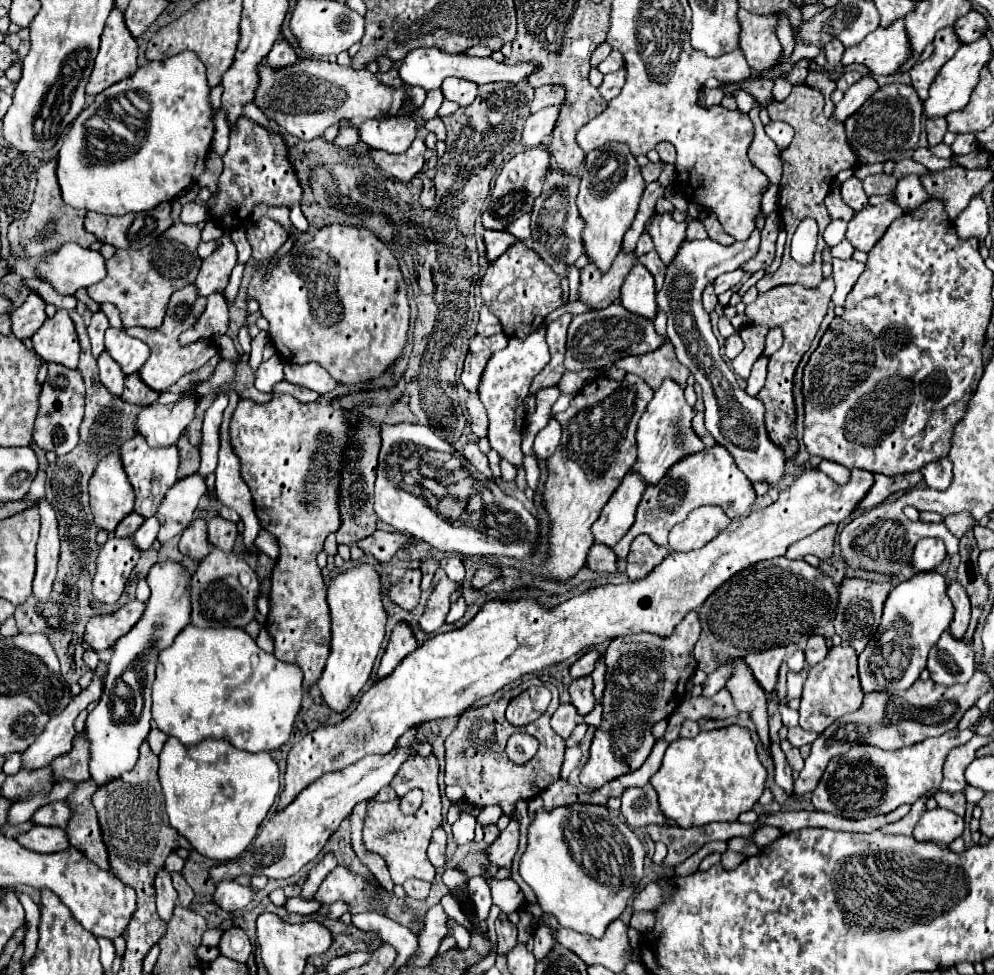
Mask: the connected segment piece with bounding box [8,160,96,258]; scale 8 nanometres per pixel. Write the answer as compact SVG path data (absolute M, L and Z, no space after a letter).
M56 160L44 164L38 170L38 184L36 184L36 194L34 194L34 202L32 208L28 212L26 220L18 220L12 222L8 228L8 240L12 246L12 254L14 256L22 256L22 258L38 258L38 256L46 256L56 252L62 244L66 242L76 242L82 248L90 248L96 238L84 230L84 216L86 210L76 210L72 206L66 206L62 202L60 196L60 186L56 180Z

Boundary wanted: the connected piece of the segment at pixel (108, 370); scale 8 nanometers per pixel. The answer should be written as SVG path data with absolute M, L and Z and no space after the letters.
M102 352L98 358L98 376L100 382L104 384L104 388L116 398L122 396L124 390L124 374L120 370L120 366L108 356L108 352Z

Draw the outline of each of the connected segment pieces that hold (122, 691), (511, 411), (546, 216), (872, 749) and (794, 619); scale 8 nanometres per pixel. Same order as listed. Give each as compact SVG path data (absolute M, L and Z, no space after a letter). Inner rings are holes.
M176 562L154 564L146 578L152 596L146 604L146 610L140 622L124 634L116 646L114 656L108 664L108 674L104 678L104 690L98 706L86 718L86 738L90 744L90 776L102 786L122 772L134 768L138 760L138 748L152 728L152 680L156 668L156 656L160 650L168 648L178 632L190 624L190 574L182 570ZM116 710L126 710L126 718L116 720Z
M538 328L524 340L510 338L510 342L504 350L498 350L498 352L494 352L494 356L490 356L490 362L486 364L486 372L482 372L478 396L488 412L488 442L502 458L506 458L514 466L522 464L520 438L522 438L522 426L524 426L524 418L526 418L524 398L528 396L532 378L548 362L550 362L550 352L548 352L548 344L544 340L544 328Z
M550 166L550 176L546 176L546 184L542 184L542 196L538 196L538 200L534 202L534 212L532 212L532 248L558 276L562 276L564 305L569 303L566 264L574 264L584 250L582 246L584 222L580 220L578 208L576 208L578 184L580 184L580 176L558 172L558 168Z
M950 730L938 738L922 740L914 746L886 752L876 746L854 746L848 754L834 758L816 790L812 792L812 804L816 810L842 814L844 818L868 818L876 814L888 814L902 804L914 804L928 790L938 788L942 782L942 764L954 746L960 746L972 738L972 730Z
M784 556L758 562L732 576L720 588L716 588L698 608L698 616L702 618L702 632L696 642L698 668L710 674L728 660L746 658L750 652L764 652L774 646L786 648L800 642L802 638L806 640L812 634L820 634L824 626L830 622L832 614L836 612L836 604L838 586L820 568L814 568L804 560L788 560Z

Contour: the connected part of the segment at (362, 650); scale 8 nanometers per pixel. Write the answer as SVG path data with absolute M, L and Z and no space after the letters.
M360 564L348 572L338 574L328 586L328 606L332 616L330 656L316 686L324 704L332 712L344 712L368 682L374 660L380 652L380 644L384 640L386 612L380 602L378 572L368 564Z

